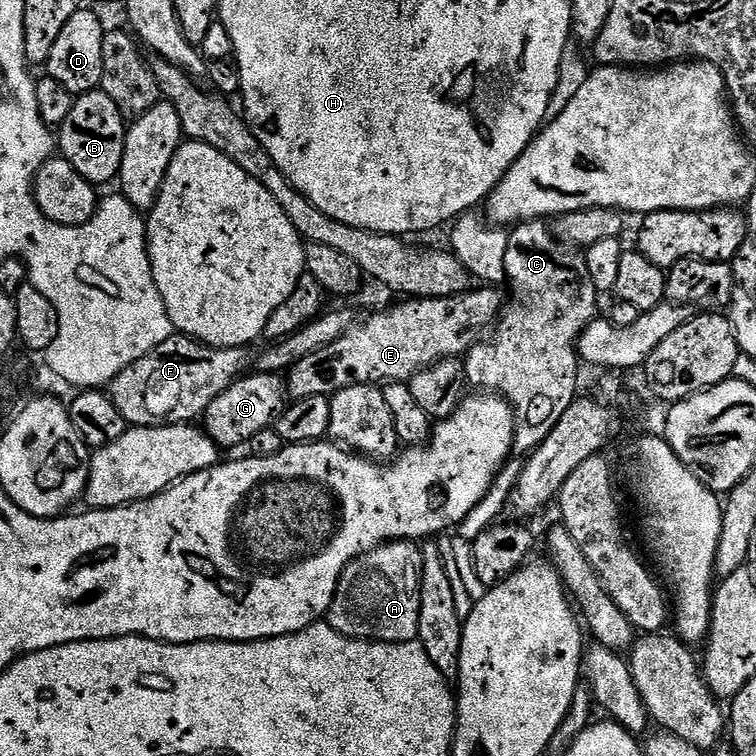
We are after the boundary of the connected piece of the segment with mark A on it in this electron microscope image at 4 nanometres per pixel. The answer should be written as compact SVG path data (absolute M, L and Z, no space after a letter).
M394 540L352 560L340 576L327 624L354 640L410 642L418 634L422 551L411 540Z

